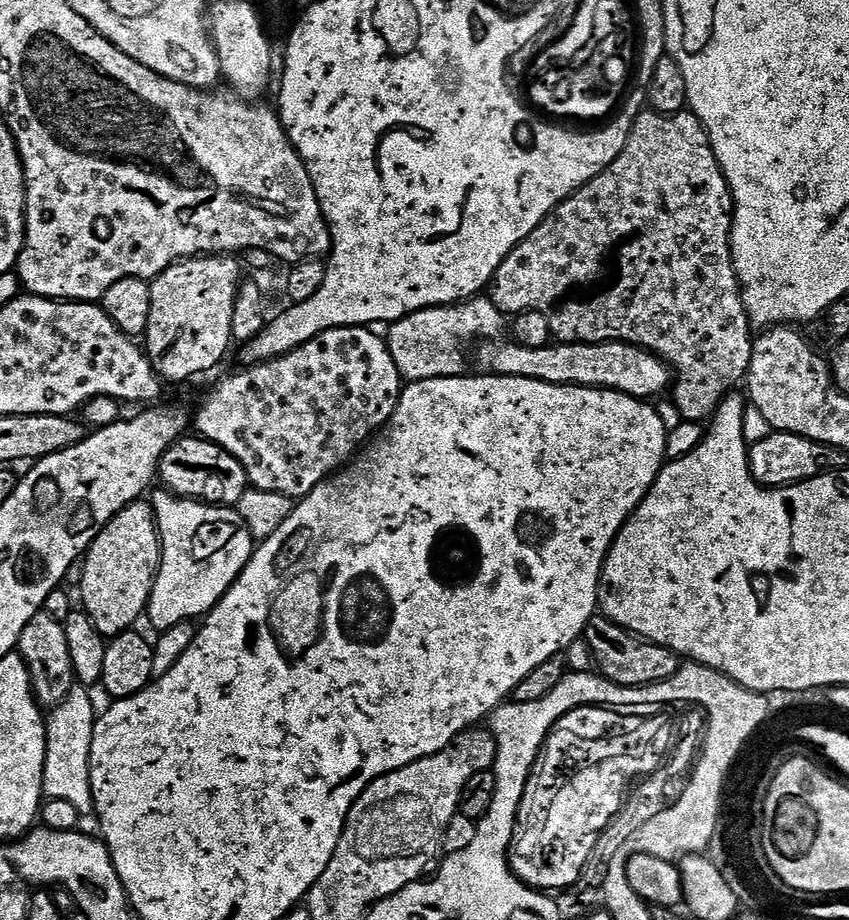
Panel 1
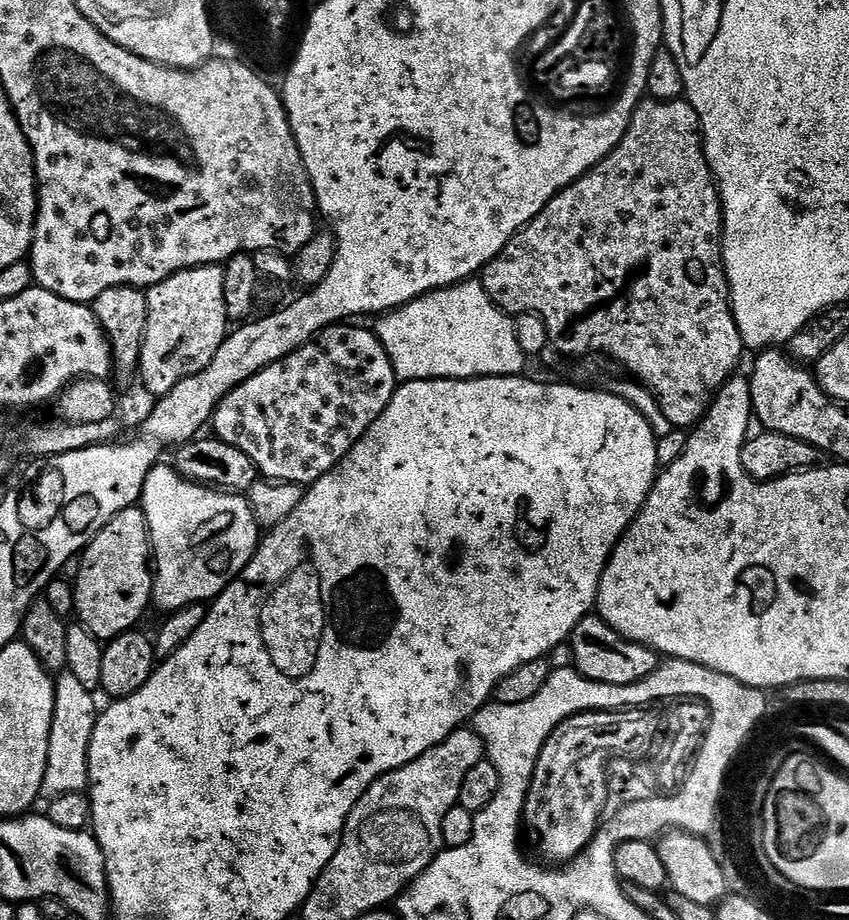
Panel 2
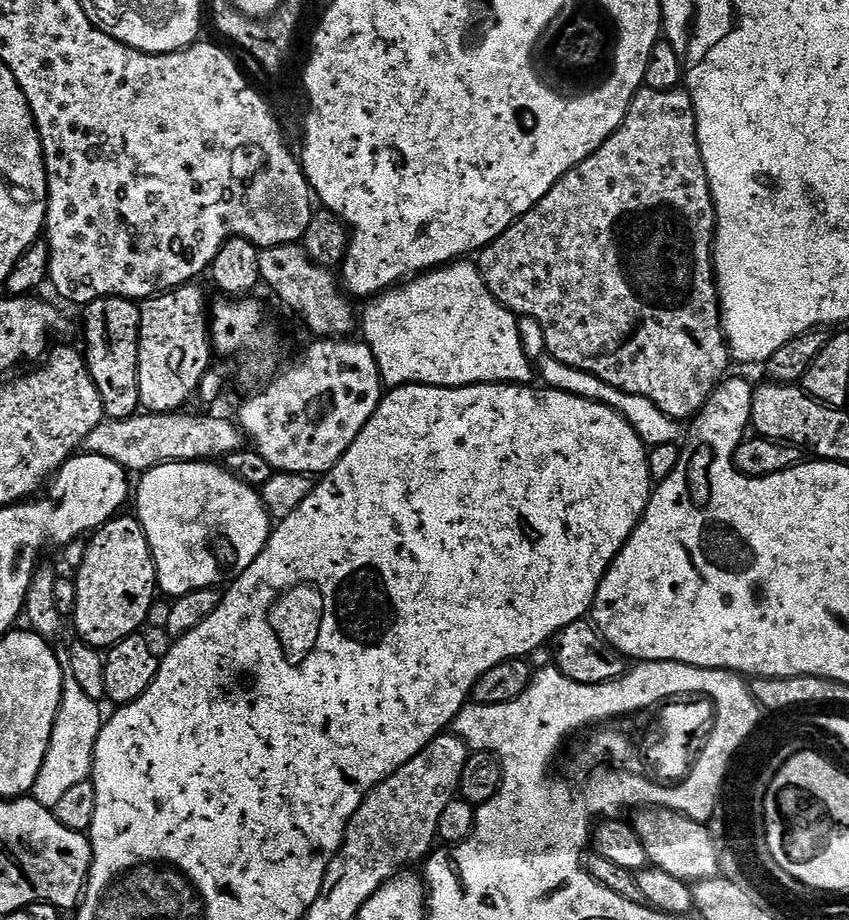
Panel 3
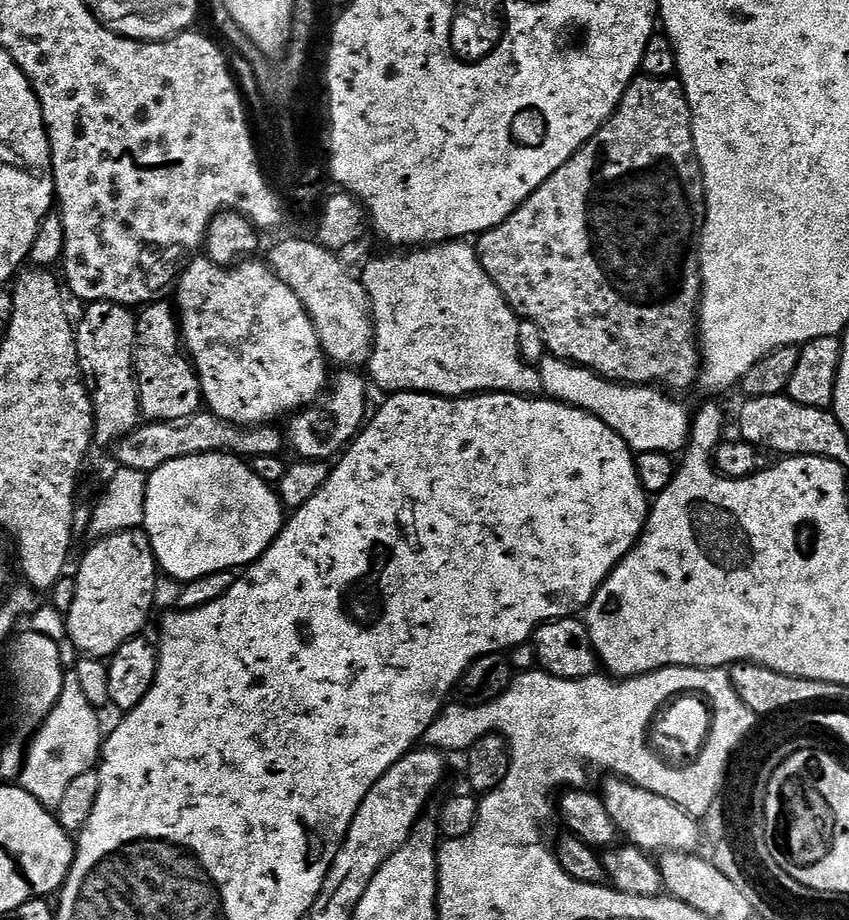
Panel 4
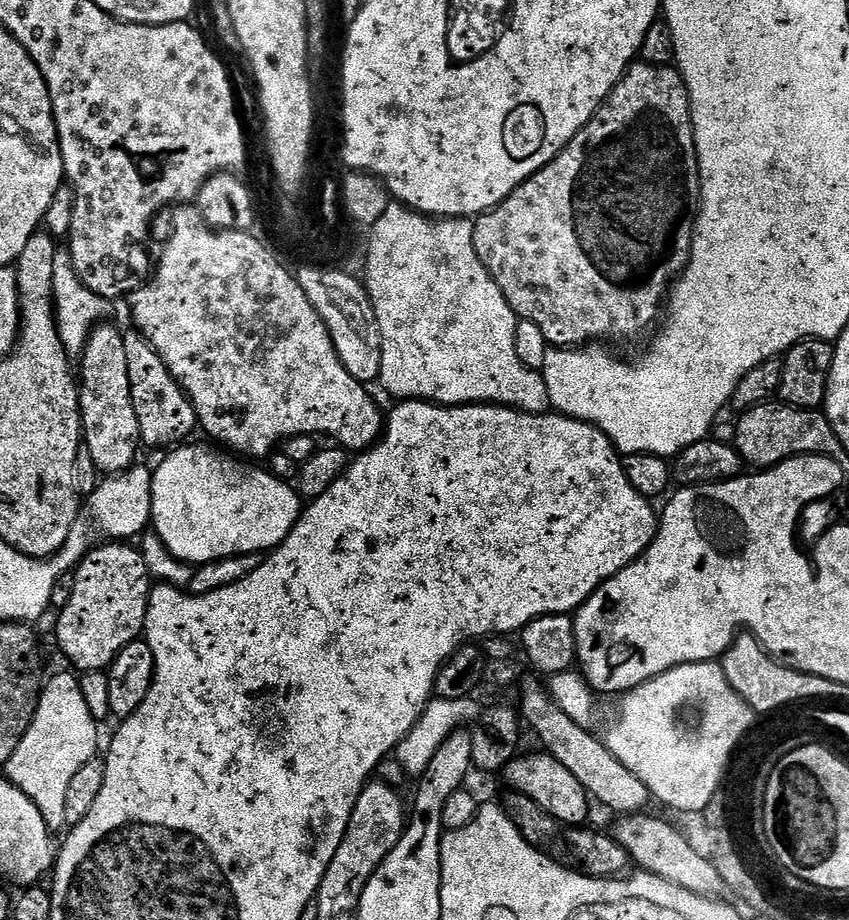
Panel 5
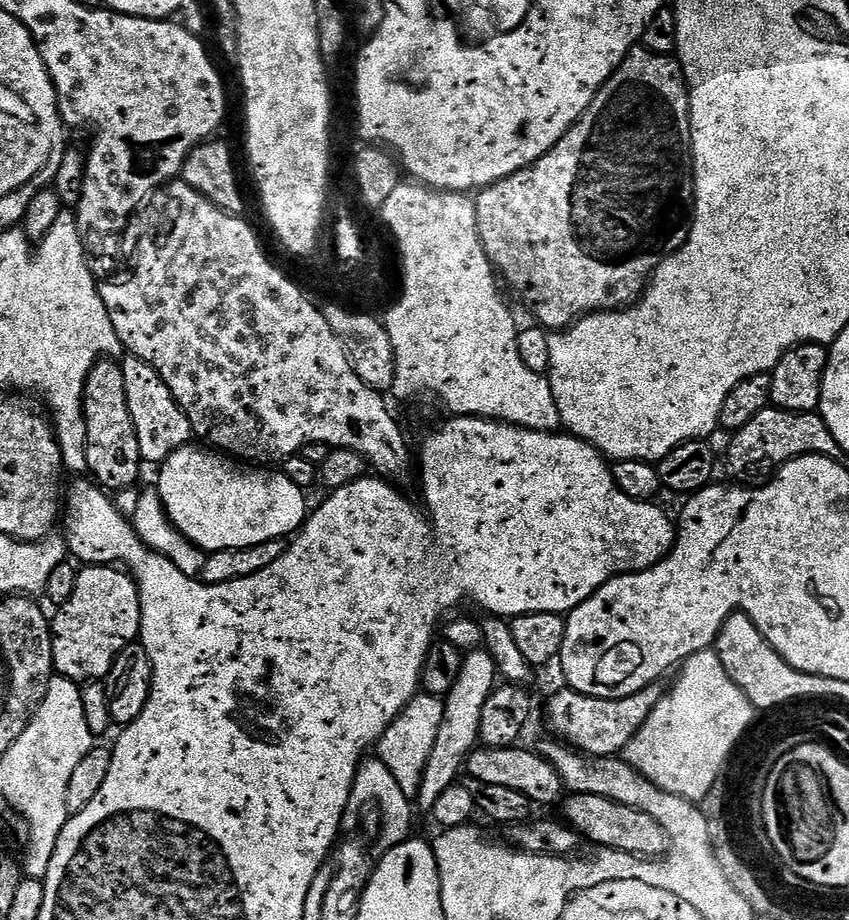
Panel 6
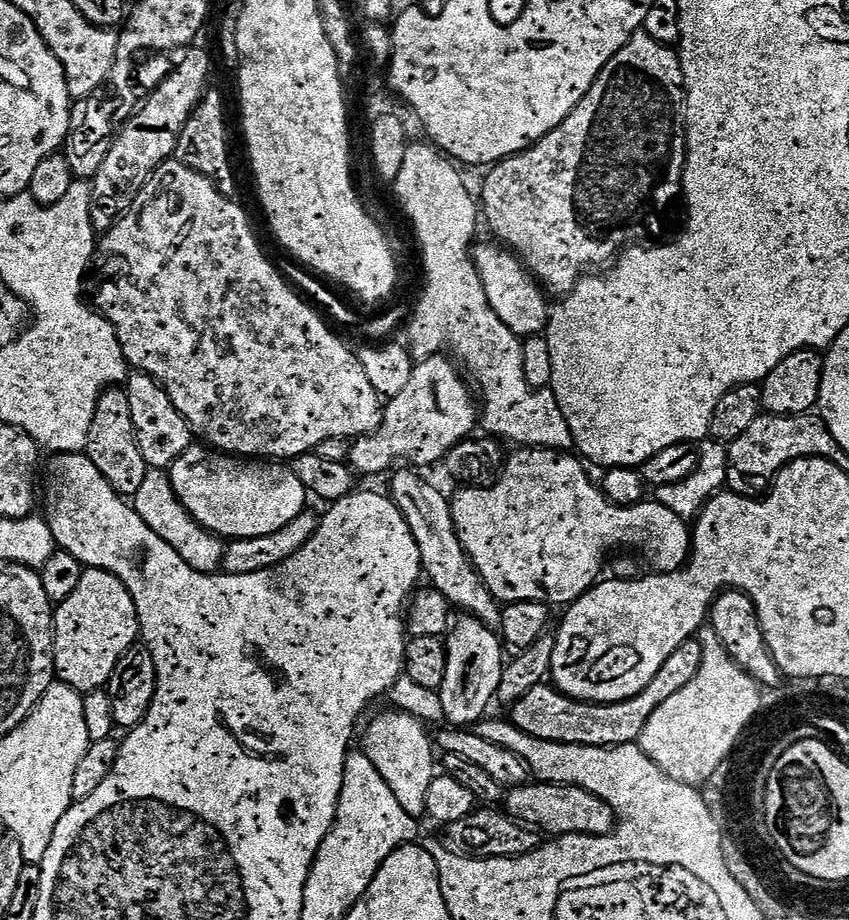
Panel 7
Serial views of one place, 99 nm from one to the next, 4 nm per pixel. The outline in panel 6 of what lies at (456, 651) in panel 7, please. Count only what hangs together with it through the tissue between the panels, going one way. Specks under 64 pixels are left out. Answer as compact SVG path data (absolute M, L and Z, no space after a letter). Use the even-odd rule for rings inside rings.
M487 650L469 651L464 656L464 665L460 667L458 678L444 700L445 716L438 732L437 741L430 752L429 761L422 771L418 800L424 806L430 806L442 794L442 790L461 779L462 769L468 763L468 756L477 747L482 722L482 706L486 698L498 687L498 673L494 658Z

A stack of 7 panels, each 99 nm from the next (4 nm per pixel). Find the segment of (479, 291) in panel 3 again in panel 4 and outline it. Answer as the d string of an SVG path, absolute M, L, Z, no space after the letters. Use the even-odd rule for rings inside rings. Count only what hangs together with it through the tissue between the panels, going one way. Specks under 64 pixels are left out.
M449 240L446 244L433 244L431 246L421 246L415 250L400 250L396 256L380 256L377 260L372 260L364 268L362 283L369 302L372 303L372 325L376 333L372 343L372 357L368 359L366 365L367 375L371 383L376 384L384 391L384 394L394 392L427 392L429 396L474 396L486 392L509 392L515 396L539 397L544 391L542 378L539 371L533 365L526 363L520 357L520 347L518 346L518 330L520 320L511 306L506 302L506 298L498 290L496 283L486 274L486 270L480 261L480 255L476 253L475 247L464 240Z

